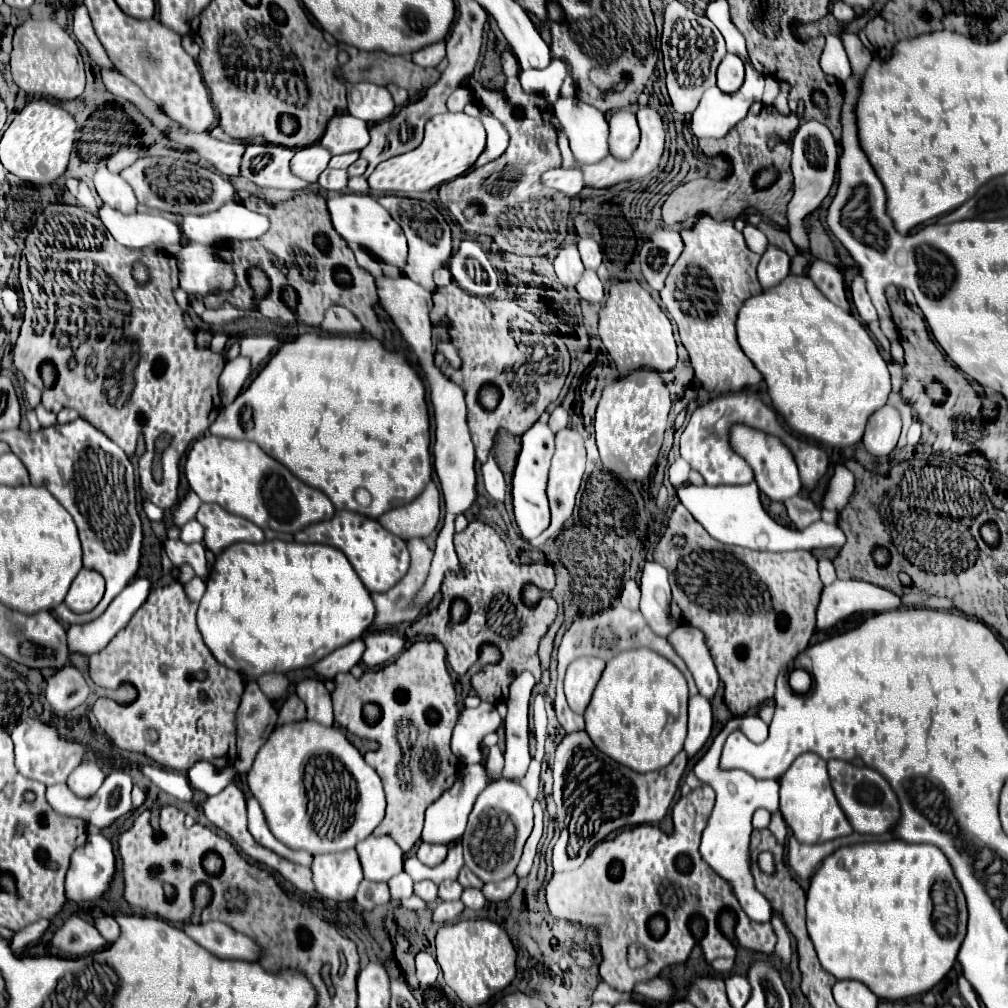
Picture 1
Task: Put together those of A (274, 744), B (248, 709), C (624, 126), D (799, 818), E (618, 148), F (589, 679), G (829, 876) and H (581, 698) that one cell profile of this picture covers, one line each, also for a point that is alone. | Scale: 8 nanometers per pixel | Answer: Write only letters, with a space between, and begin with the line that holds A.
A
B
C E
D
F H
G

